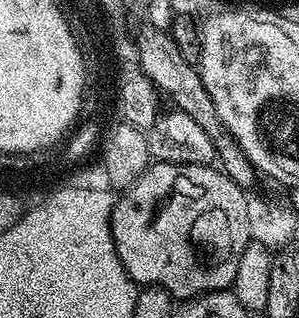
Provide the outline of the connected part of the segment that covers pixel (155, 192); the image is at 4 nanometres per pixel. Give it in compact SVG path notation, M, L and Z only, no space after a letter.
M153 164L136 182L117 196L112 209L112 242L122 267L137 286L158 285L174 299L231 290L238 259L250 243L245 190L212 165Z

